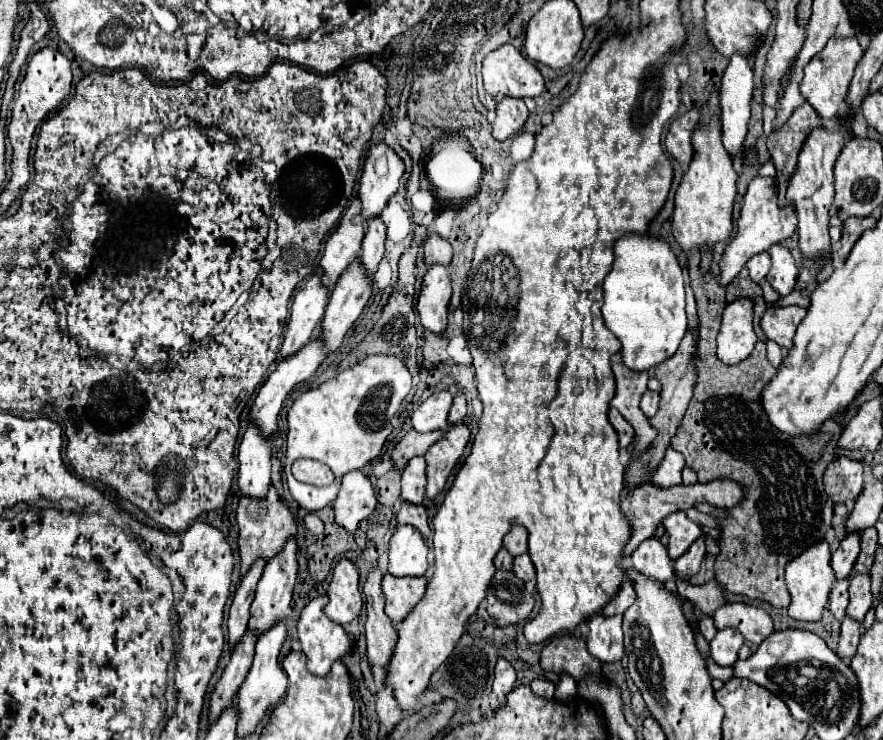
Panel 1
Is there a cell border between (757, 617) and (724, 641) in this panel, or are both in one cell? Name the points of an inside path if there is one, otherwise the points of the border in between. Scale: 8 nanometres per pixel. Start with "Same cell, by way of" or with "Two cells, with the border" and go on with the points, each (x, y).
Two cells, with the border (718, 631), (728, 627), (737, 628), (737, 630), (739, 630), (739, 632), (741, 632), (741, 634), (743, 635), (745, 642)

